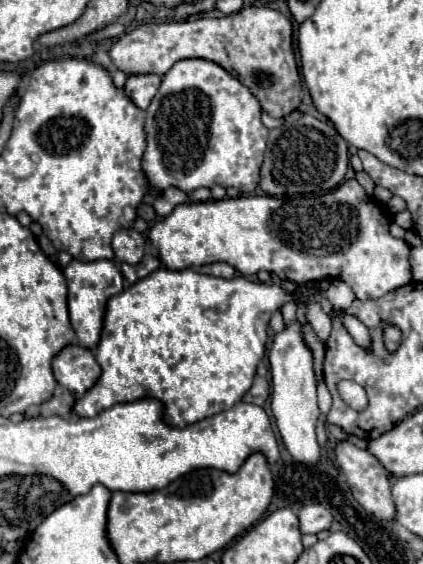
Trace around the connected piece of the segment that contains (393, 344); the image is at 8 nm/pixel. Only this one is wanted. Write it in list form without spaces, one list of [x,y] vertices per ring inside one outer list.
[[[386,327],[384,341],[386,341],[386,349],[394,351],[398,347],[398,341],[400,341],[400,331],[396,327]]]

